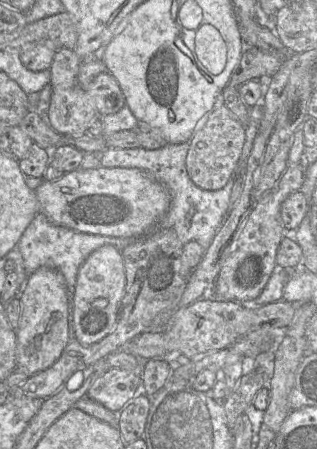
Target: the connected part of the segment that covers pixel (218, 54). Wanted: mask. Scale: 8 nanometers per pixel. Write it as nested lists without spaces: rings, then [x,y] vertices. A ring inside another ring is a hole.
[[[203,24],[197,29],[195,55],[211,75],[219,75],[224,70],[227,62],[227,45],[213,25]]]

